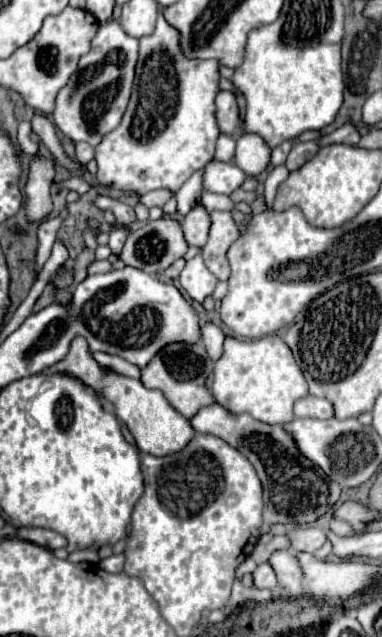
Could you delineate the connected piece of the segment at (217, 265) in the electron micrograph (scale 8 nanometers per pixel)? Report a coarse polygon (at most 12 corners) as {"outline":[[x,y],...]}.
{"outline":[[212,211],[202,257],[206,267],[228,281],[228,247],[240,231],[230,211]]}

